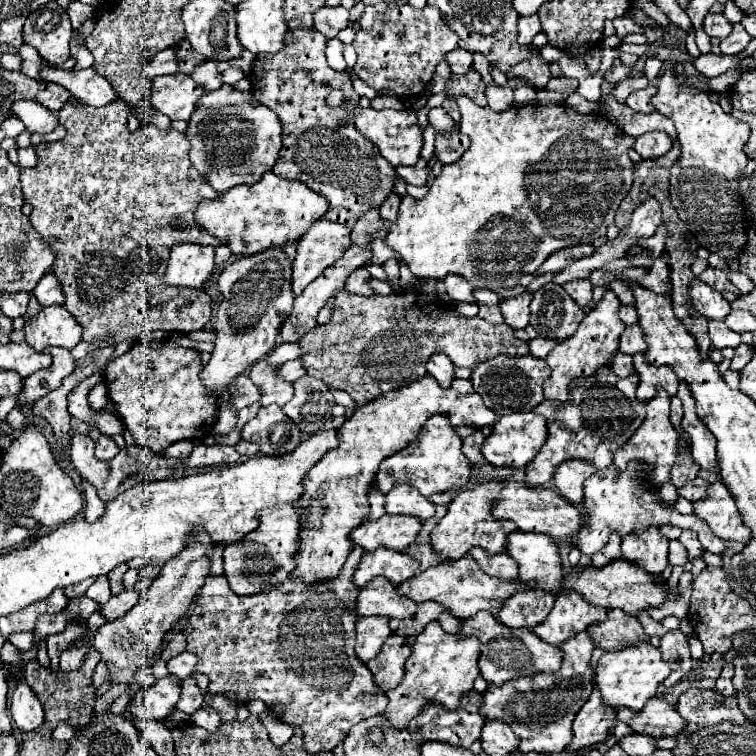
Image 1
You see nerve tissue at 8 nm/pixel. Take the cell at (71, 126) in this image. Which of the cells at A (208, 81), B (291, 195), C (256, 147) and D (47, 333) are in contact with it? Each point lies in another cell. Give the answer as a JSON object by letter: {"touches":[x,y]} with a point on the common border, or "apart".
{"A":"apart","B":{"touches":[204,229]},"C":{"touches":[196,168]},"D":{"touches":[75,320]}}

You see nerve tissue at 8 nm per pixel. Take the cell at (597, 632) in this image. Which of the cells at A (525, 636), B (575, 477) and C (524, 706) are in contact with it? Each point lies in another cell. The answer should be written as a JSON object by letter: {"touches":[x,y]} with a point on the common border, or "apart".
{"A":"apart","B":"apart","C":{"touches":[591,638]}}

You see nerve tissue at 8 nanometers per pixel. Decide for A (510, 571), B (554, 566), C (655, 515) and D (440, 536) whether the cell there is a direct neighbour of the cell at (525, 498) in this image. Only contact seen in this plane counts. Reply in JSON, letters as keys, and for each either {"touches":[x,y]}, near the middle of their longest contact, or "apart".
{"A":"apart","B":{"touches":[538,533]},"C":{"touches":[579,527]},"D":{"touches":[497,519]}}

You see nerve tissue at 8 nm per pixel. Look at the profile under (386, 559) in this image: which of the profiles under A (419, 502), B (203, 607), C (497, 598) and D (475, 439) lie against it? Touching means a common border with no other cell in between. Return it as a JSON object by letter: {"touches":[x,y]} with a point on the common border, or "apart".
{"A":"apart","B":{"touches":[355,570]},"C":{"touches":[408,578]},"D":"apart"}

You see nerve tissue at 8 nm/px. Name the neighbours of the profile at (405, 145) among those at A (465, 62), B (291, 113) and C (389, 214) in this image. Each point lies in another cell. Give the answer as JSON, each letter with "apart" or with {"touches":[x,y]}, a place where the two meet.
{"A":"apart","B":{"touches":[369,138]},"C":"apart"}

